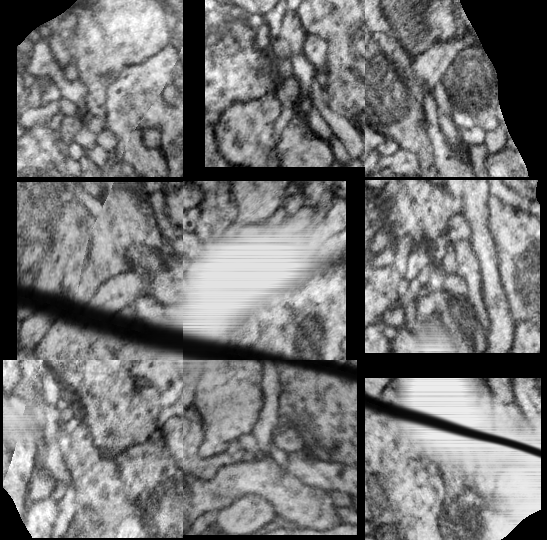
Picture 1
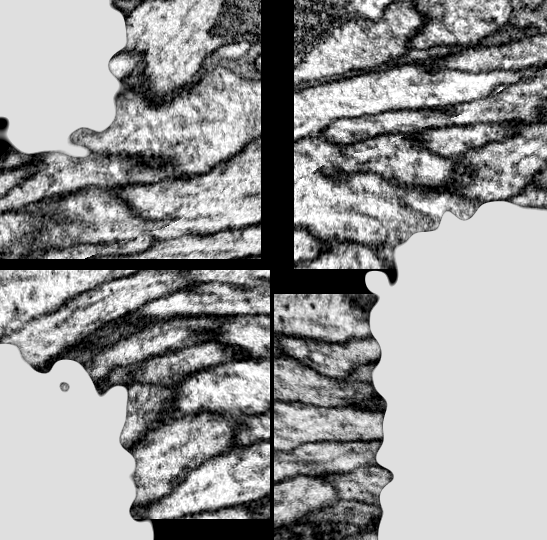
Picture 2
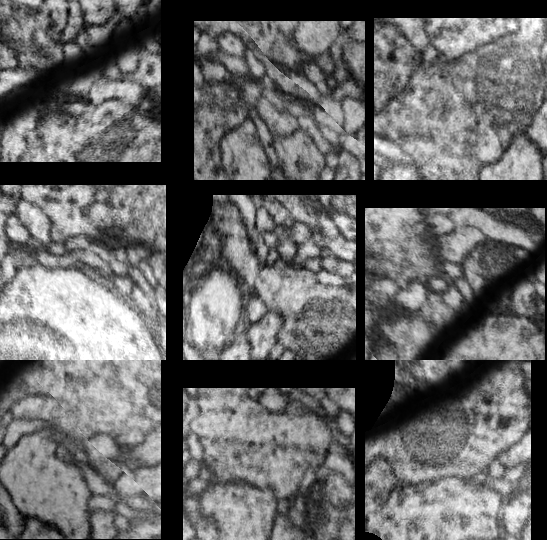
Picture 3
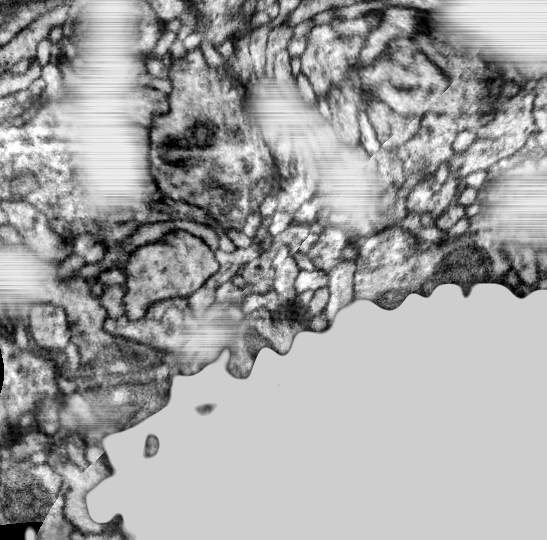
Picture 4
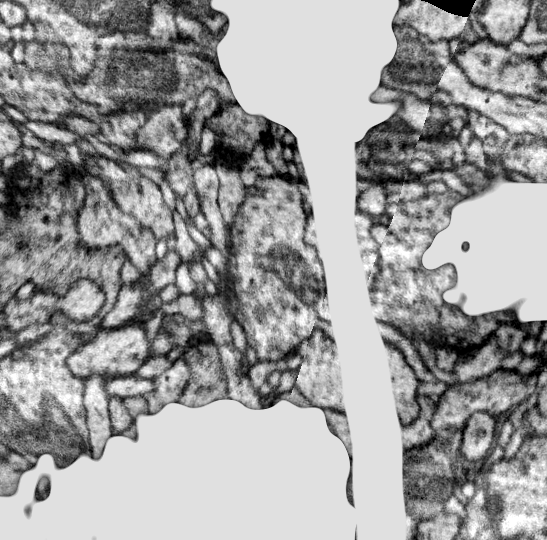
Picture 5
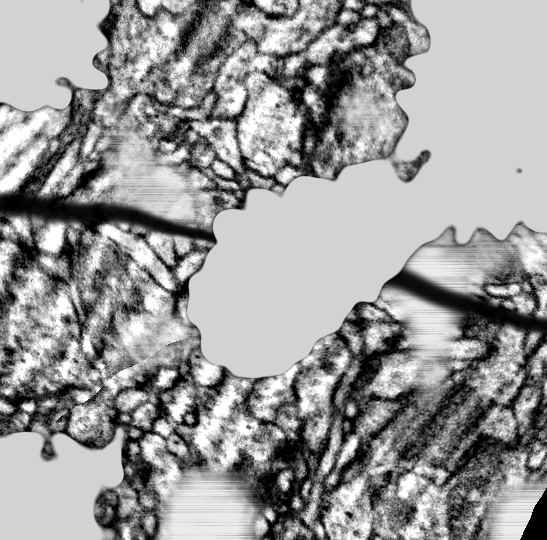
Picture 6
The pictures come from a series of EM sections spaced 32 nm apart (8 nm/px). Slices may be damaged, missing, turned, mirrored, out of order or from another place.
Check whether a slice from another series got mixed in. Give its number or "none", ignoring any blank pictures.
2

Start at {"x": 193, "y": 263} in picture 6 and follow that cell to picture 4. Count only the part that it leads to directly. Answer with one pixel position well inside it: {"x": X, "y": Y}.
{"x": 309, "y": 280}

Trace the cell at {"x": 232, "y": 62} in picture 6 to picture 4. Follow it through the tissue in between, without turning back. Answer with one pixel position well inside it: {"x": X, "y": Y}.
{"x": 156, "y": 328}

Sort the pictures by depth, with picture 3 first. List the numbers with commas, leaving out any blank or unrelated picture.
3, 4, 1, 5, 6

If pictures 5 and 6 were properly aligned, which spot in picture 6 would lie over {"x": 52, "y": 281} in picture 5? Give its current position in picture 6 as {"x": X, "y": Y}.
{"x": 207, "y": 405}

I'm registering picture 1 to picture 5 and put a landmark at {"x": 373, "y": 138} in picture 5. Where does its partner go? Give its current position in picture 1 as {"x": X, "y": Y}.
{"x": 455, "y": 309}

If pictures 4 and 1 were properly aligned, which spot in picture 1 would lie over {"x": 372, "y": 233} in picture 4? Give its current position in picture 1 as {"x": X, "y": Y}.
{"x": 167, "y": 236}

